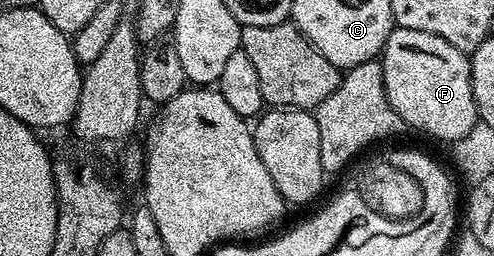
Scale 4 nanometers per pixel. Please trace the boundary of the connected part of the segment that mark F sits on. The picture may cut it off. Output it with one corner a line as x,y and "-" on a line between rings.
397,27
390,32
386,46
380,54
382,70
384,71
384,91
388,103
400,115
407,126
419,129
430,137
446,143
456,142
472,131
478,120
476,99
472,95
472,75
470,74
470,59
461,53
448,39
440,39
440,35
432,35
428,31
412,31

